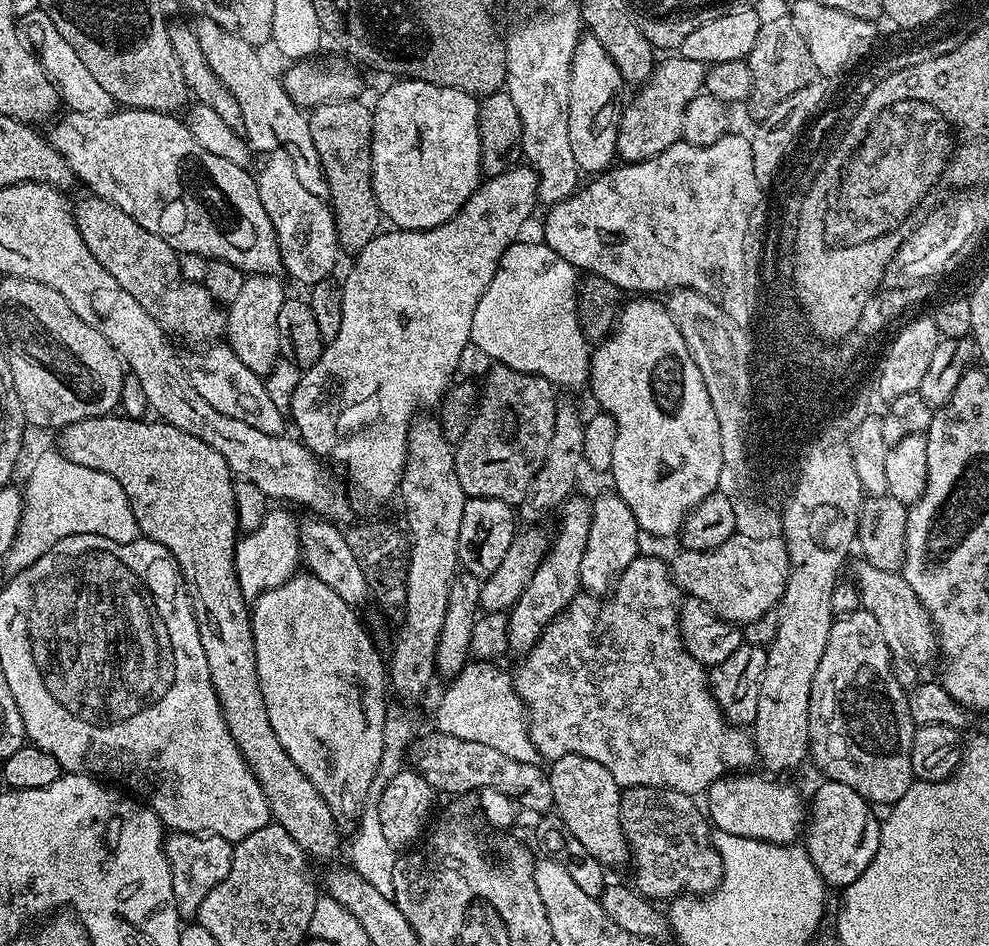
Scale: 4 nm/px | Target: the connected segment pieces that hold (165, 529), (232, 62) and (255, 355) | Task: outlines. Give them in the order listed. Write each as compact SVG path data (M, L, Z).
M123 414L95 416L66 426L59 436L59 451L70 458L70 462L110 474L114 482L122 486L140 536L158 542L158 546L166 546L172 560L178 562L184 582L188 585L188 595L192 597L192 609L198 622L198 634L202 638L202 650L206 650L206 666L220 703L220 715L228 723L242 758L266 794L272 820L280 824L282 830L286 830L286 834L290 834L290 838L294 838L294 842L298 842L309 857L330 859L340 848L340 828L336 825L339 824L338 817L330 810L326 798L316 789L314 782L310 782L310 778L294 766L294 758L290 758L282 742L278 742L278 734L274 734L274 726L270 726L270 714L266 714L266 702L258 682L252 613L249 601L244 601L245 589L241 588L236 577L240 519L236 517L236 484L226 458L222 458L214 446L206 446L202 438L194 438L194 434L186 434L186 430L178 430L178 426L165 424L159 418L132 420Z
M207 18L195 21L194 27L198 42L202 42L202 54L206 54L206 62L210 62L210 70L214 70L226 90L230 90L230 94L238 98L244 123L243 135L249 145L261 154L285 152L294 162L294 170L302 186L310 190L314 198L327 201L326 170L322 170L322 158L318 158L314 137L310 134L308 116L305 109L290 98L290 94L284 89L283 79L279 75L275 76L264 65L263 58L256 53L259 52L257 45L222 30L222 26Z
M249 275L242 282L242 290L232 304L227 305L226 343L229 348L242 358L245 366L250 366L254 374L267 377L272 367L281 359L280 339L278 338L278 310L282 310L282 302L286 292L280 285L281 277Z

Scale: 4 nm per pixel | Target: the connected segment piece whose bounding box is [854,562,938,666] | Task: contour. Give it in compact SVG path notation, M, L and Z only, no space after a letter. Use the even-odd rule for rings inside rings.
M863 562L857 563L854 583L860 592L860 607L863 611L874 614L882 626L882 638L886 638L886 646L893 657L909 660L917 666L924 666L938 656L936 628L932 625L930 614L922 606L918 594L904 581L900 572L878 570Z

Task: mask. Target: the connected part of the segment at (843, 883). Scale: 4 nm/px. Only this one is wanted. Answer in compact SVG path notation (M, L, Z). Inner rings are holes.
M824 780L817 786L812 800L810 796L810 811L806 816L806 847L809 858L829 889L849 888L862 870L874 862L874 854L878 854L880 820L872 812L875 812L873 805L850 790L850 786L842 786L842 782Z

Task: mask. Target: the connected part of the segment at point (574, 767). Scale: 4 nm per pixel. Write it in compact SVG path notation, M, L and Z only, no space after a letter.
M566 754L551 761L547 769L550 790L552 791L552 808L555 815L570 826L570 834L590 850L590 854L605 866L611 864L628 864L630 853L628 840L622 830L620 817L621 786L614 782L614 774L606 766L594 762L594 758L582 758L578 754Z

